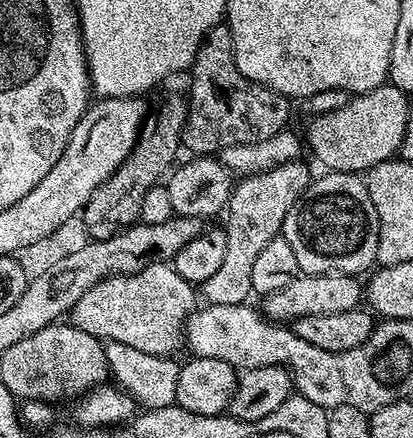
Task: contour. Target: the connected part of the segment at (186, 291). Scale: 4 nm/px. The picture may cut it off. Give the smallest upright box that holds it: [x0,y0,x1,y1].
[71,263,198,356]

